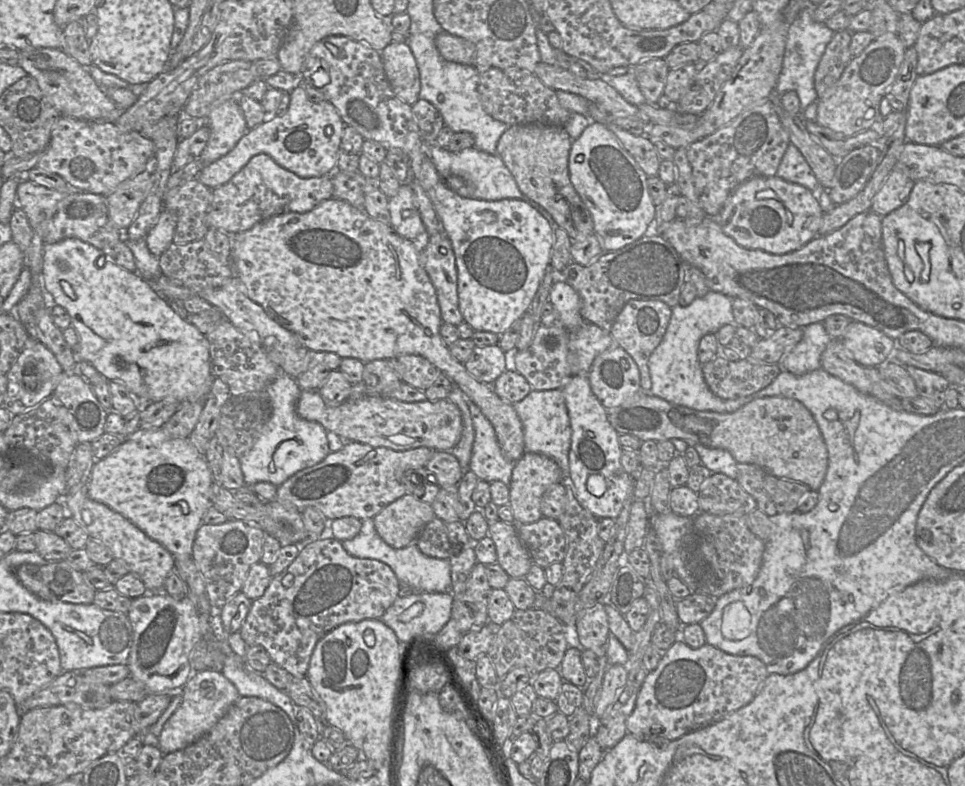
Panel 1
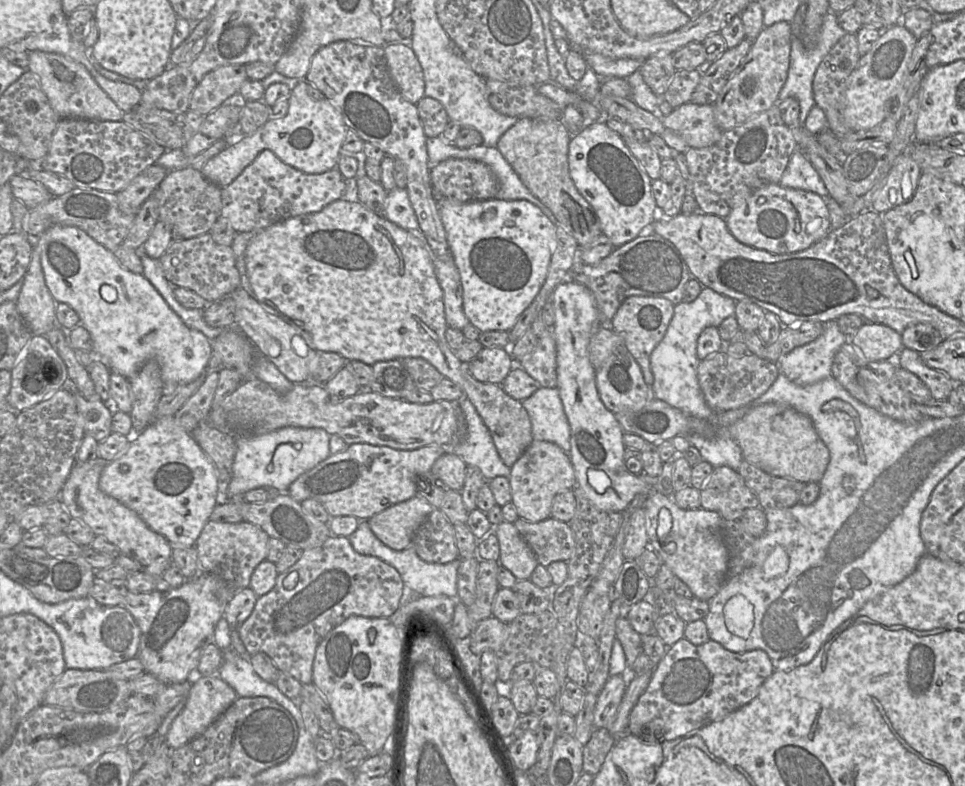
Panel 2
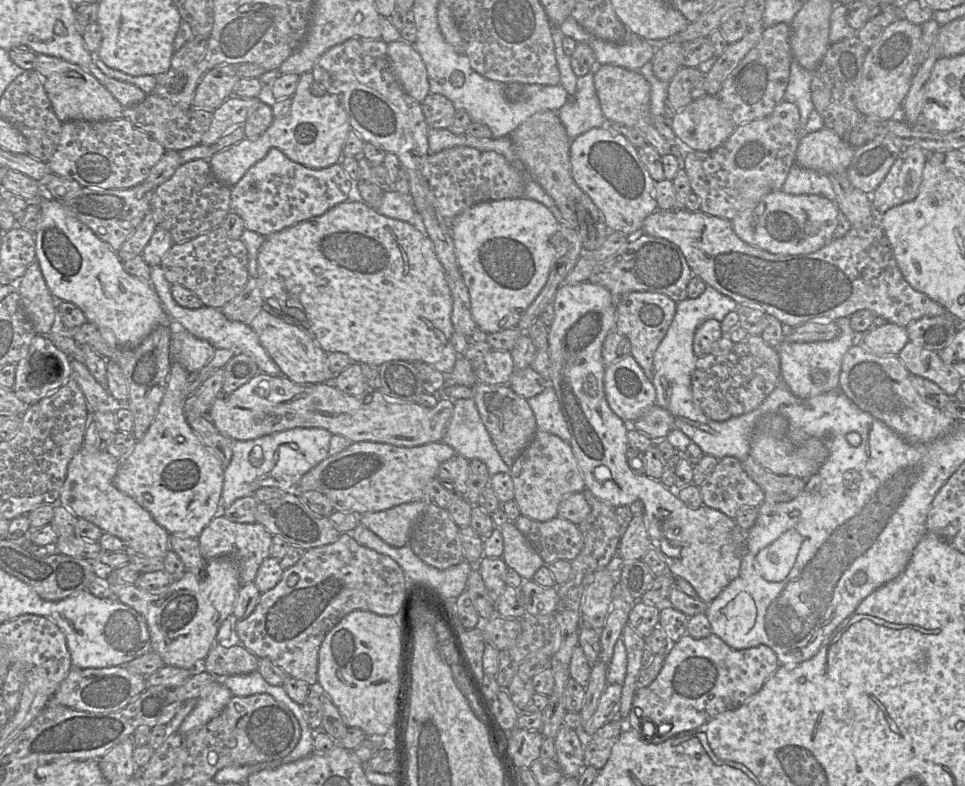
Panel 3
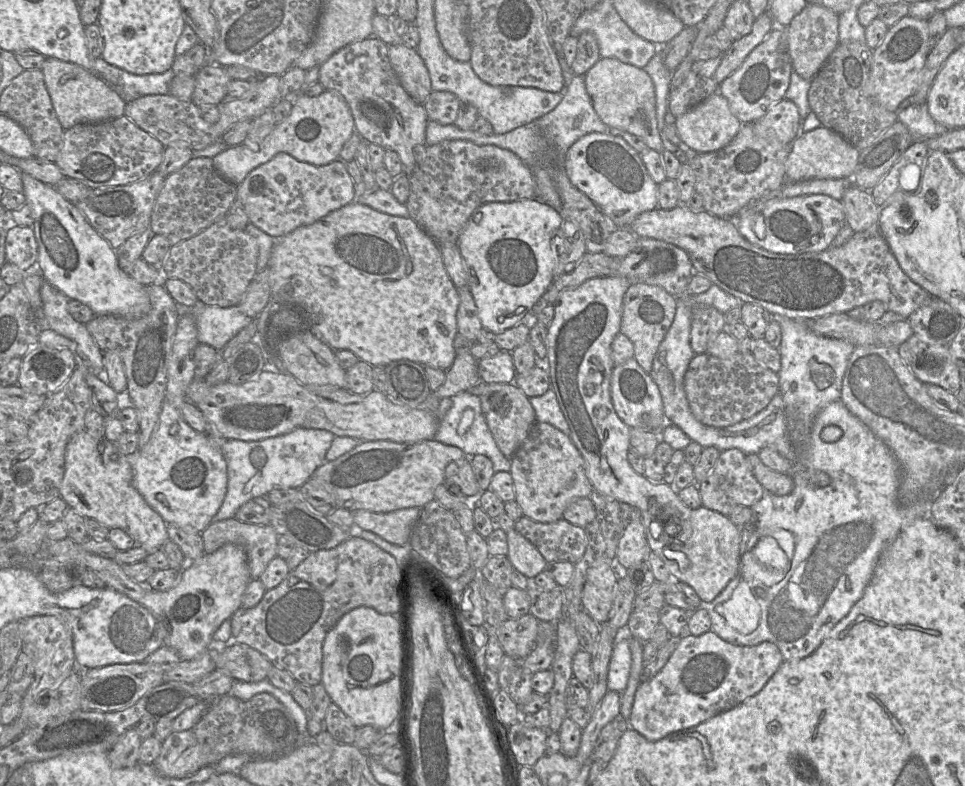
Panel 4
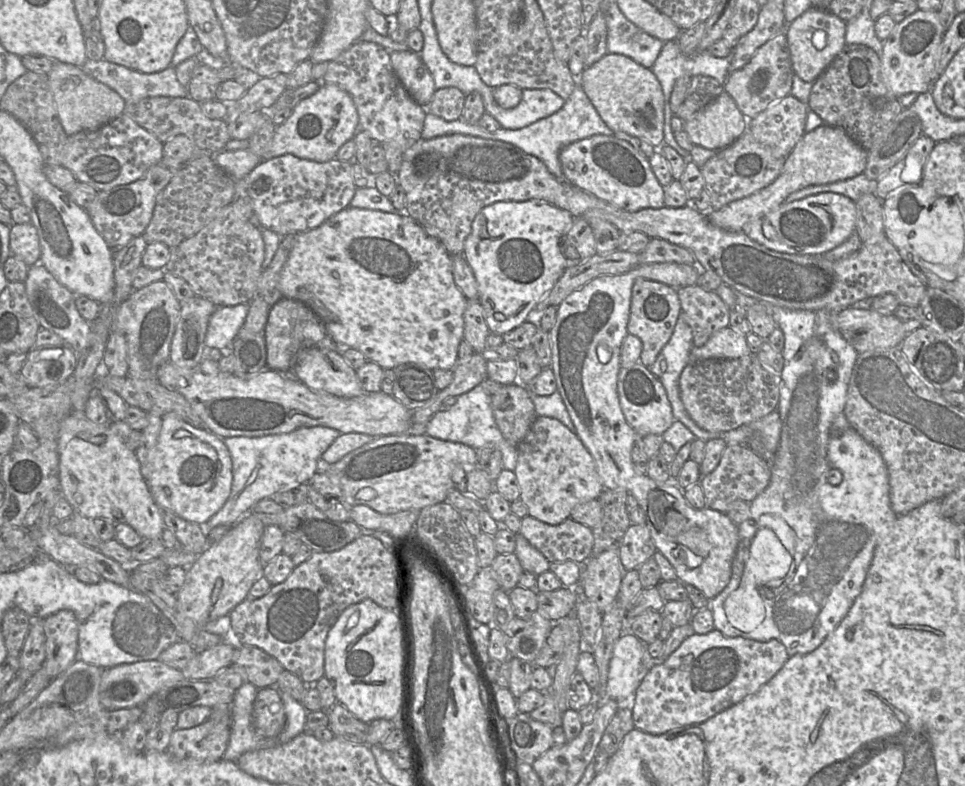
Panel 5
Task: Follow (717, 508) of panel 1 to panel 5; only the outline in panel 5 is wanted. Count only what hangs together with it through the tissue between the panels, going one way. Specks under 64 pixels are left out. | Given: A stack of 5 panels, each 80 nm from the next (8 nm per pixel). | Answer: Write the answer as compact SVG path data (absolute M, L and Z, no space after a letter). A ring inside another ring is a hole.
M730 444L724 450L720 462L711 473L702 476L699 484L703 489L706 507L726 513L735 500L753 501L771 480L771 466L767 459L752 451L747 445Z

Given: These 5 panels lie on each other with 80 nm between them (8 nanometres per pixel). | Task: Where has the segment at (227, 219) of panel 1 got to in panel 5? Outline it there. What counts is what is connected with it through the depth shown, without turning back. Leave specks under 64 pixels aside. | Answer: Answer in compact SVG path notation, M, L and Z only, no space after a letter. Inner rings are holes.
M292 154L261 162L244 179L253 202L254 214L261 225L283 237L319 227L350 206L357 188L352 162L336 158L316 162Z

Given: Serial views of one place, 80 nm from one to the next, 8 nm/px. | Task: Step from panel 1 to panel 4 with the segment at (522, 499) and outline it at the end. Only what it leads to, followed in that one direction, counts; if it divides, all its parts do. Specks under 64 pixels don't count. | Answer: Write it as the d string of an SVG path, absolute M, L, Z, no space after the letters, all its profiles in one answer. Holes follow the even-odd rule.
M535 422L524 444L511 459L515 500L523 516L541 523L563 518L567 506L594 491L586 475L584 459L570 437L548 423Z

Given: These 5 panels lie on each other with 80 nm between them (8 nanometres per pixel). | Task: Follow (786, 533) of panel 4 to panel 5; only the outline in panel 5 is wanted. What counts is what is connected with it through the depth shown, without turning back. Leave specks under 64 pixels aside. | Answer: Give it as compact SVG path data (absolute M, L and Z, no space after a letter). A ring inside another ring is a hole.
M722 283L715 290L715 292L730 309L735 305L738 305L745 309L754 307L755 309L765 310L766 313L773 318L777 327L782 330L785 338L784 349L782 351L784 367L780 375L780 397L777 410L774 410L758 420L721 433L706 431L700 428L691 419L681 401L679 392L679 378L683 369L691 361L690 351L692 347L694 347L692 330L685 321L685 315L683 312L681 312L677 319L670 340L662 348L655 362L648 369L662 383L666 391L667 398L671 404L674 419L684 424L697 439L700 439L706 443L711 439L722 438L727 445L743 444L747 446L749 439L760 439L765 450L769 452L768 454L774 454L771 462L772 475L769 485L761 494L750 502L750 518L738 525L738 546L732 563L732 574L730 580L726 587L716 597L710 600L709 607L713 613L715 629L719 630L727 637L744 637L756 641L769 641L771 639L777 639L785 646L790 657L800 654L807 654L818 648L847 615L854 601L861 593L877 545L890 533L898 517L898 515L896 515L891 508L889 476L886 464L880 452L868 443L850 425L844 414L849 381L858 357L858 352L838 331L833 328L831 323L833 313L827 310L790 310L782 308L736 292L724 283ZM832 468L838 469L842 472L843 480L839 485L831 485L828 482L828 472Z

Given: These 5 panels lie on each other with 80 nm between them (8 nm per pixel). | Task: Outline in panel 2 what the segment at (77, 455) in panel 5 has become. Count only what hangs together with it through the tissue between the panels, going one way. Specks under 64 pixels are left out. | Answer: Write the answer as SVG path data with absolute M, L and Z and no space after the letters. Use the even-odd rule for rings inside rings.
M100 458L75 462L60 491L59 500L71 518L80 520L95 536L105 537L119 549L120 554L139 562L143 572L161 578L172 562L172 547L165 537L153 531L137 513L99 489L100 474L106 464L107 461Z

